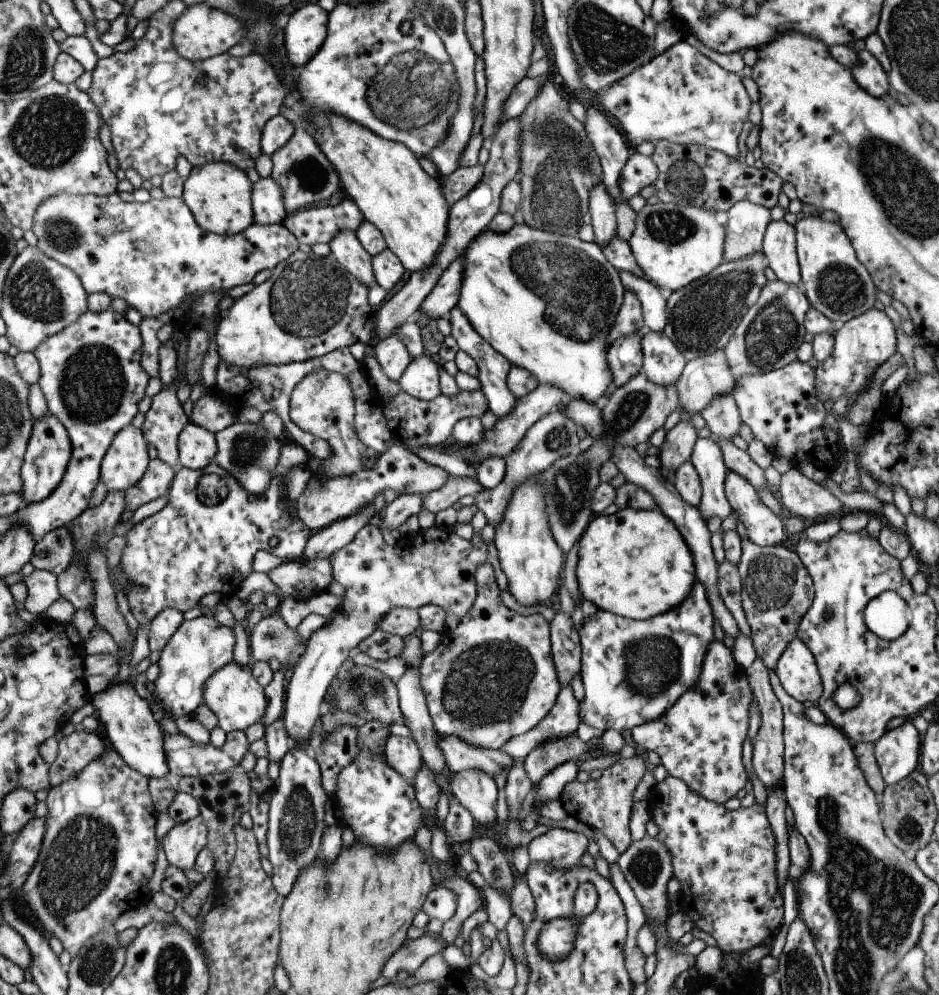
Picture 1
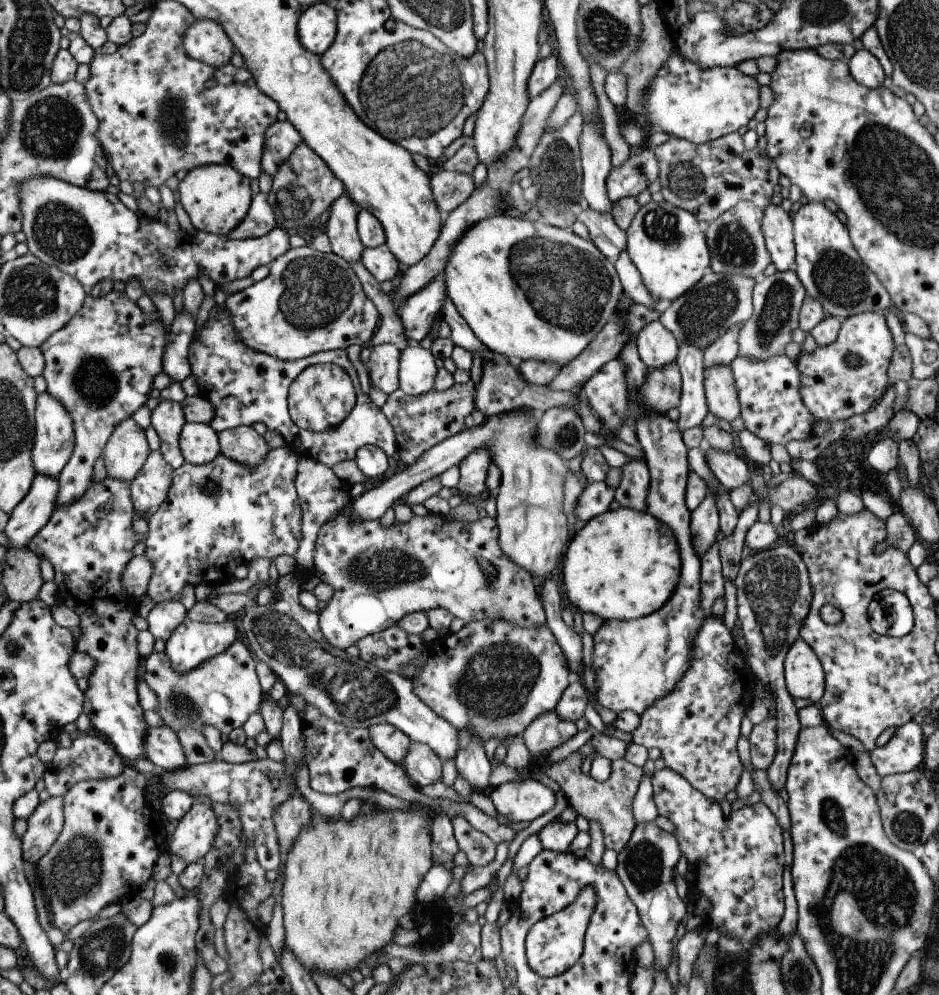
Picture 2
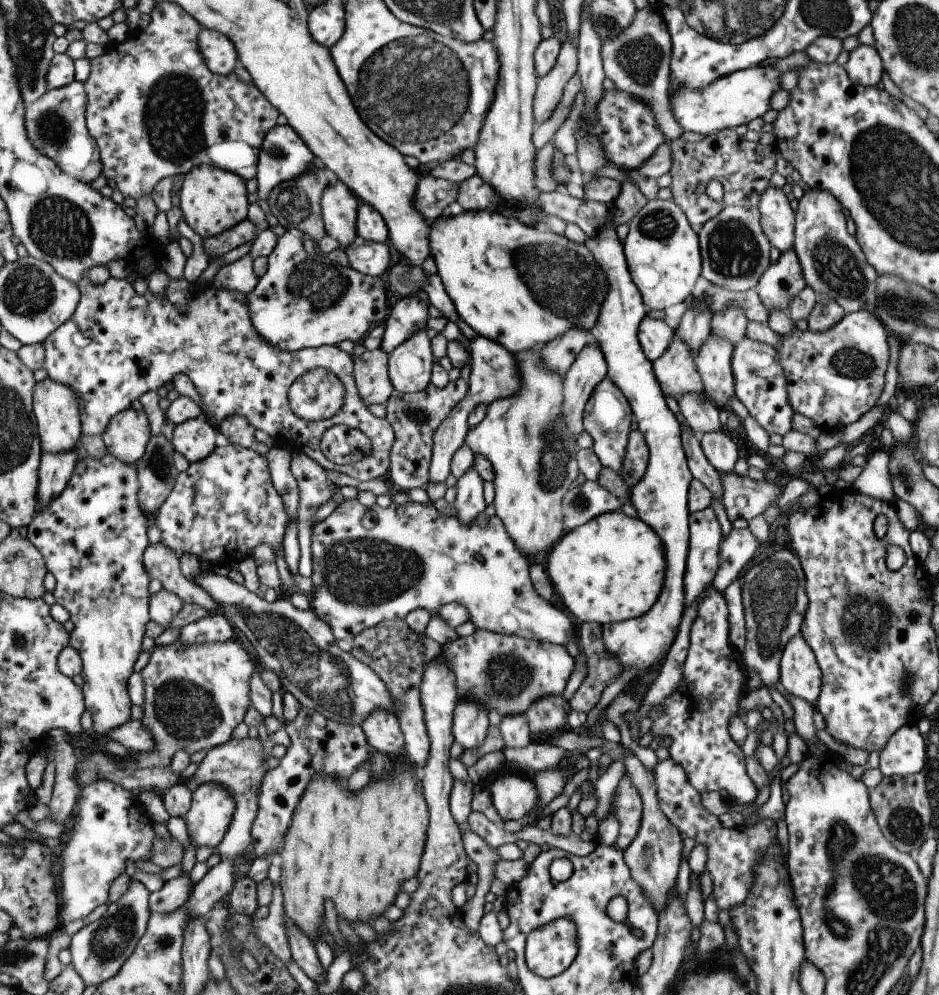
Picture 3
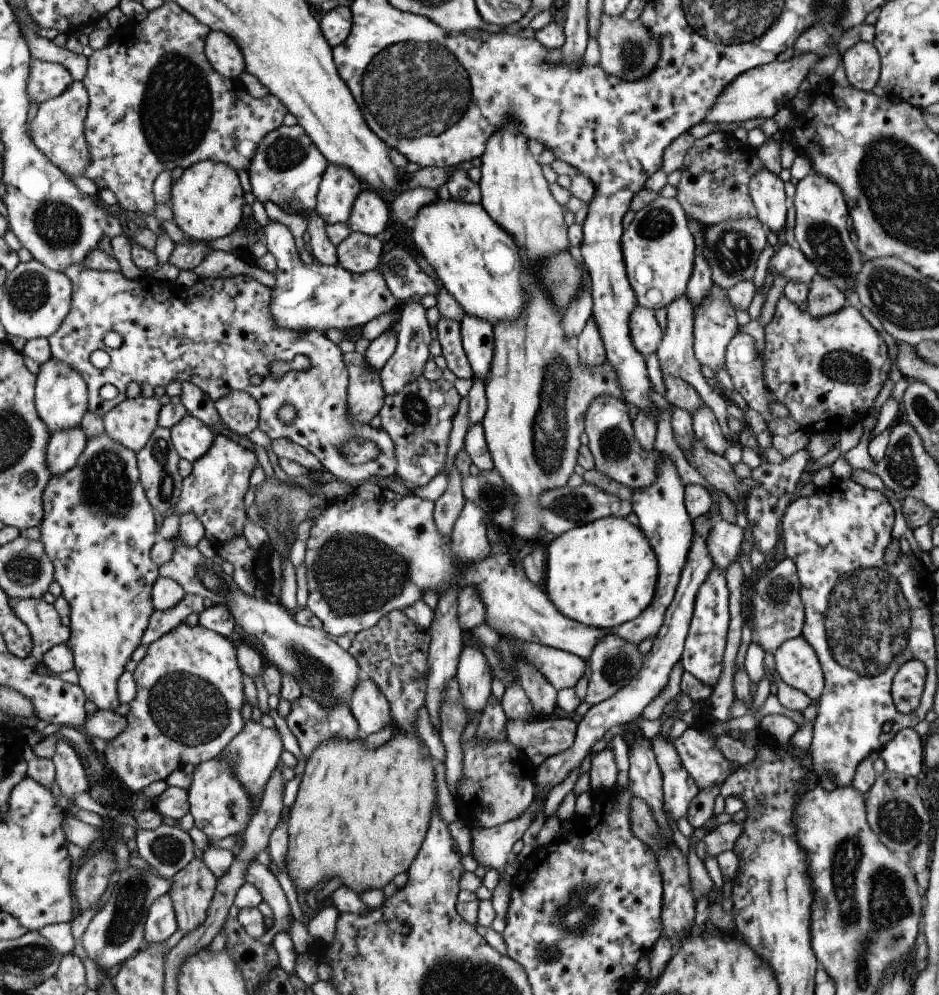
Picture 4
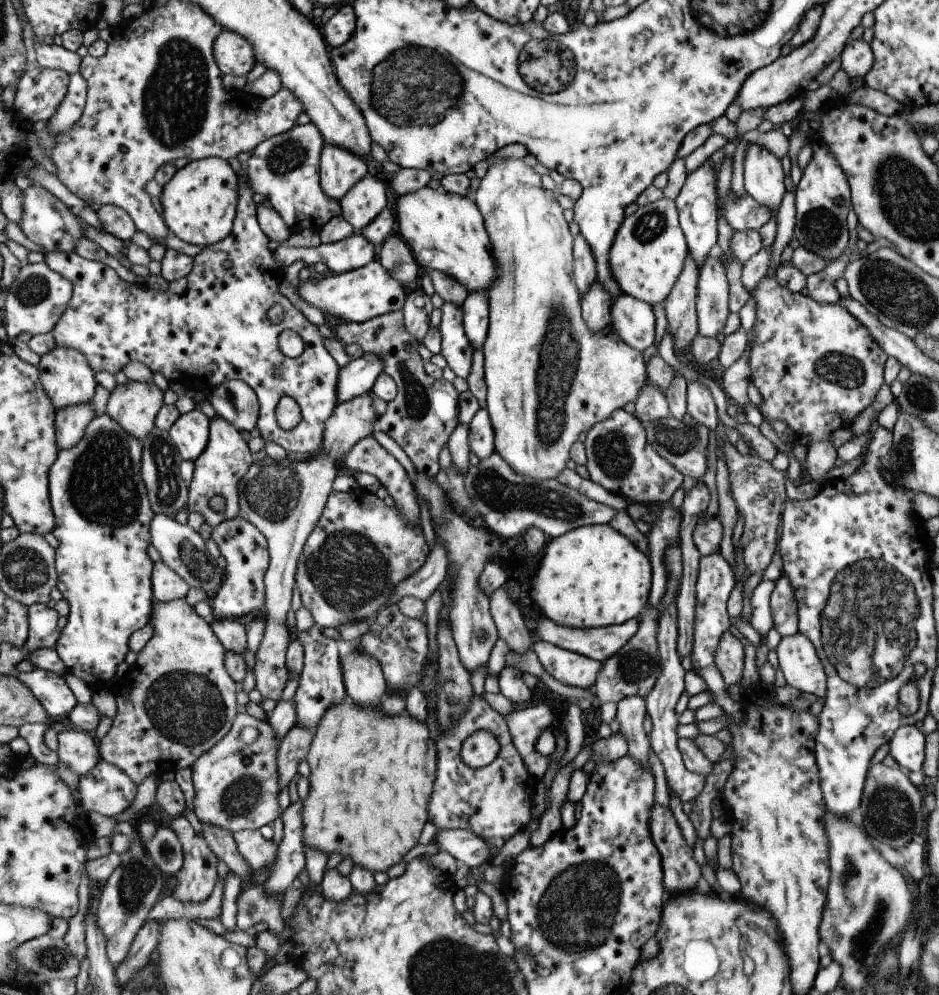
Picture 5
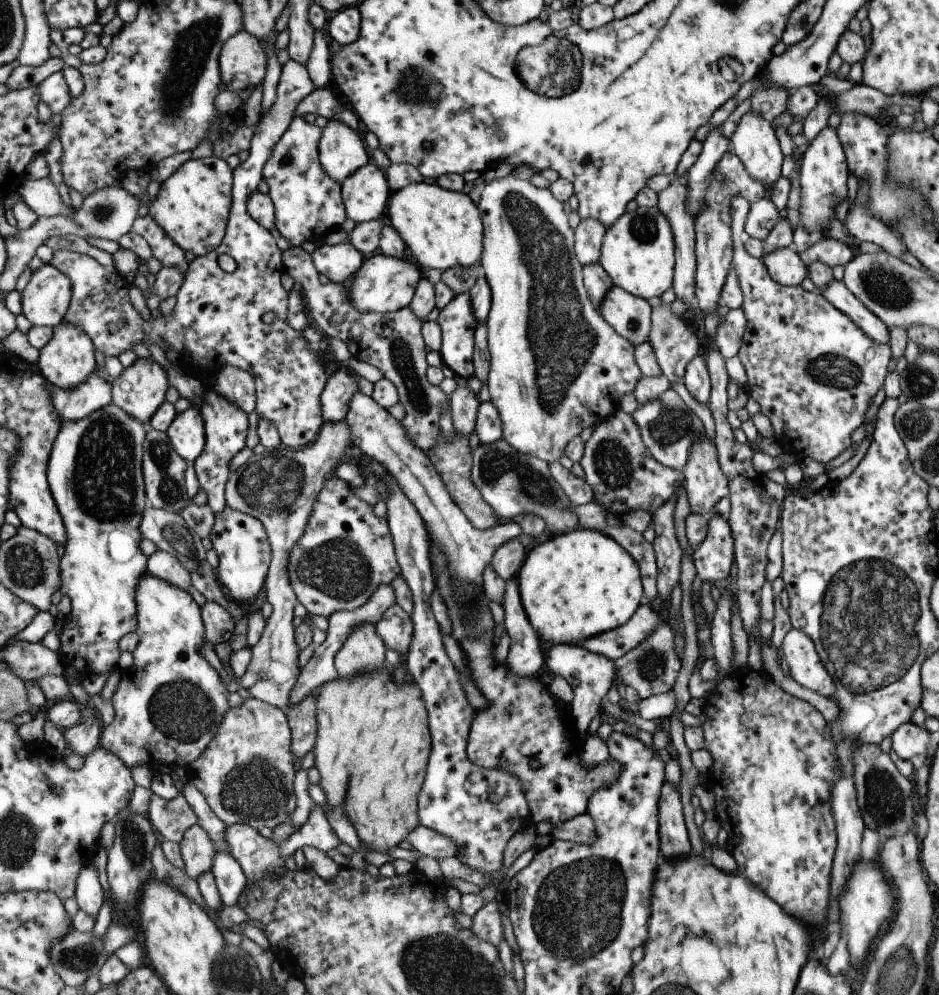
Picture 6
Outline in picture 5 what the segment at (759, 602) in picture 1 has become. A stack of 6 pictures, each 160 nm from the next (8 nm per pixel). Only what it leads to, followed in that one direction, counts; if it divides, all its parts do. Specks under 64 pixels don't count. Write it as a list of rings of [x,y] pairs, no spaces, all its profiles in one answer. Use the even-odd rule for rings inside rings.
[[[782,574],[775,583],[769,599],[772,624],[781,637],[791,636],[798,632],[796,615],[796,602],[787,580]]]

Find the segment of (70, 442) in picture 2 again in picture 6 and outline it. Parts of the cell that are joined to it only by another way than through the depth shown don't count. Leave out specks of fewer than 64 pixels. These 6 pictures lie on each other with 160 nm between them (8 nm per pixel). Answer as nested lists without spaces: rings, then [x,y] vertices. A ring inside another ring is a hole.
[[[63,321],[55,328],[51,342],[40,350],[40,359],[37,364],[49,383],[70,389],[83,384],[90,378],[91,373],[97,368],[97,352],[92,336],[81,325]]]

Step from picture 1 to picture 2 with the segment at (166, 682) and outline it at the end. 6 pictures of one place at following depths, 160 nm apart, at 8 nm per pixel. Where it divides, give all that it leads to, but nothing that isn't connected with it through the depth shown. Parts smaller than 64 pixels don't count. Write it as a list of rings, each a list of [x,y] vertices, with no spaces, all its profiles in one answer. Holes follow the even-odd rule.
[[[187,618],[165,644],[173,670],[185,674],[215,658],[237,641],[233,622],[203,623]]]

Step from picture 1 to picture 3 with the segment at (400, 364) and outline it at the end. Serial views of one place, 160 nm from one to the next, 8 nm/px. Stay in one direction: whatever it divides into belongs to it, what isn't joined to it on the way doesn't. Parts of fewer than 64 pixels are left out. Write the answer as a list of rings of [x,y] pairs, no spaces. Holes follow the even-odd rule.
[[[379,349],[352,357],[352,377],[357,396],[366,407],[384,404],[393,392],[386,367],[387,359],[388,354]]]

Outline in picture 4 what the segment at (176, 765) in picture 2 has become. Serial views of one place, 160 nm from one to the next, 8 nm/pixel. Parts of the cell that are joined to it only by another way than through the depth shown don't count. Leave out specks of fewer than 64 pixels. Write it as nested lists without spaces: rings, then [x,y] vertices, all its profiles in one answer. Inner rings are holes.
[[[99,709],[86,716],[84,729],[91,739],[102,738],[109,742],[125,732],[128,727],[128,718],[114,710]]]

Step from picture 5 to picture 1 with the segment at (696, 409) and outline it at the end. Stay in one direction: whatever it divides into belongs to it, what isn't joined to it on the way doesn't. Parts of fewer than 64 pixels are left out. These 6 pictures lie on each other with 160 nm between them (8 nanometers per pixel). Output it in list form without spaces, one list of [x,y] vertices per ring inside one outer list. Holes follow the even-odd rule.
[[[728,471],[724,478],[724,495],[727,502],[731,505],[732,512],[737,514],[738,519],[742,522],[747,538],[757,546],[760,547],[772,547],[782,544],[785,537],[785,530],[783,521],[763,505],[757,494],[755,493],[754,486],[739,473]]]

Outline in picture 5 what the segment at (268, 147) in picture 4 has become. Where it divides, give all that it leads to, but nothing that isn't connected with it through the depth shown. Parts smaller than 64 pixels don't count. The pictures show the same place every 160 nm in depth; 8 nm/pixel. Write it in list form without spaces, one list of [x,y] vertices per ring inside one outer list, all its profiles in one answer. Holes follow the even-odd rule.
[[[311,122],[295,125],[262,141],[244,165],[252,191],[265,196],[265,202],[275,209],[290,231],[307,228],[318,233],[326,222],[340,214],[340,203],[327,196],[319,184],[319,155],[324,144],[316,126]]]

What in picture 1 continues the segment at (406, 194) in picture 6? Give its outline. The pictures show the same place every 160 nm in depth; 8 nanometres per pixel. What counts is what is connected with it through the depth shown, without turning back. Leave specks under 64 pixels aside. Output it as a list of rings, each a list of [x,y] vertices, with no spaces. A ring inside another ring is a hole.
[[[525,222],[522,224],[515,223],[506,232],[496,233],[487,228],[474,236],[465,250],[462,250],[462,263],[461,286],[459,287],[456,306],[465,315],[465,318],[472,323],[473,330],[495,352],[504,356],[511,365],[528,370],[536,378],[538,384],[545,383],[560,388],[564,392],[565,398],[581,397],[584,401],[595,403],[597,399],[605,398],[610,393],[611,375],[605,362],[607,350],[605,337],[615,320],[625,289],[622,287],[618,270],[603,256],[601,248],[594,240],[588,243],[581,241],[577,236],[557,235],[554,232],[530,227]]]

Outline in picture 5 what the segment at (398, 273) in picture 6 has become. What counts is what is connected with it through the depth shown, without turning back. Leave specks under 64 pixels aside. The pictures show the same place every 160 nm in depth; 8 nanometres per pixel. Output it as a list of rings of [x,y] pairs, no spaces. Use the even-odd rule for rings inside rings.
[[[376,259],[371,260],[364,267],[341,274],[333,273],[333,276],[323,277],[317,282],[313,277],[309,277],[304,283],[299,281],[295,289],[300,298],[318,308],[321,313],[331,314],[342,321],[356,323],[388,312],[400,311],[407,294],[407,289],[395,280]]]

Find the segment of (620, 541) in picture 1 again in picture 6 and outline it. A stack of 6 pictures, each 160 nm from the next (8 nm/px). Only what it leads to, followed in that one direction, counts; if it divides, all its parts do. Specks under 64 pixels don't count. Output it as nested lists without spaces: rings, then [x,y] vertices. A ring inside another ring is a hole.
[[[593,529],[571,530],[549,536],[545,542],[537,544],[524,556],[523,562],[516,572],[515,579],[517,581],[518,595],[521,606],[523,607],[523,612],[531,628],[533,628],[543,645],[545,645],[545,642],[552,645],[575,645],[590,637],[613,630],[621,626],[624,622],[627,622],[633,612],[637,610],[637,607],[644,602],[642,584],[635,561],[627,554],[627,551],[623,550],[623,547],[619,546],[611,537],[599,531],[594,531]]]

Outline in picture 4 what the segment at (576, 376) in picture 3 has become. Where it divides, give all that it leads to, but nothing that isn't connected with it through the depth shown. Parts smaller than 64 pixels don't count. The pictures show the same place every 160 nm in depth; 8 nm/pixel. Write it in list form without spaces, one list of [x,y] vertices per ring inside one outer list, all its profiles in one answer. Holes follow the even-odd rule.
[[[591,316],[576,336],[576,351],[582,365],[593,366],[605,360],[602,340]]]

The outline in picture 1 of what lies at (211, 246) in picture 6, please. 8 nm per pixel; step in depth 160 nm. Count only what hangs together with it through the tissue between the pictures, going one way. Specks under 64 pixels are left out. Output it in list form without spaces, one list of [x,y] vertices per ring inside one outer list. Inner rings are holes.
[[[215,161],[202,167],[192,167],[184,184],[184,199],[194,212],[195,218],[204,229],[220,235],[237,235],[247,230],[253,223],[253,209],[250,203],[251,182],[247,180],[247,172],[231,163]]]

